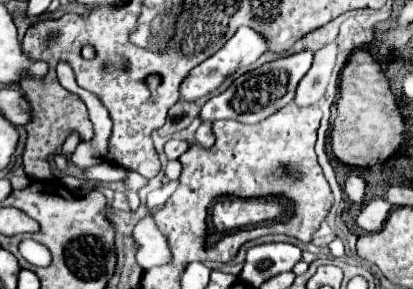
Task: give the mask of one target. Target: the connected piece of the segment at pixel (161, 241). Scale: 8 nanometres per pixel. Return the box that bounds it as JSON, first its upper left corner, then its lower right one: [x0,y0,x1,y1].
[133,213,170,269]

